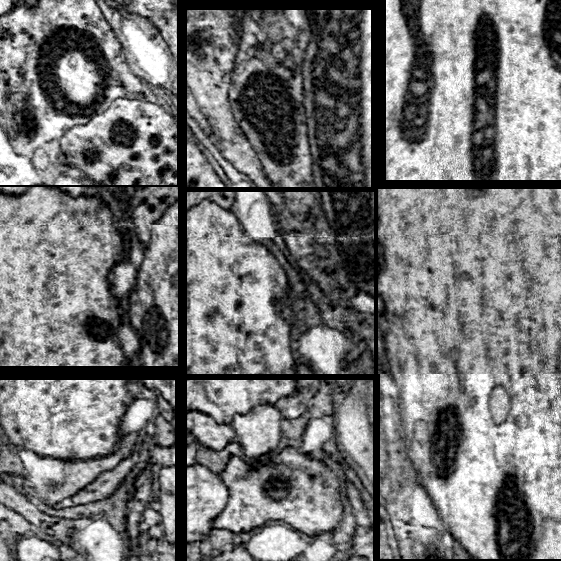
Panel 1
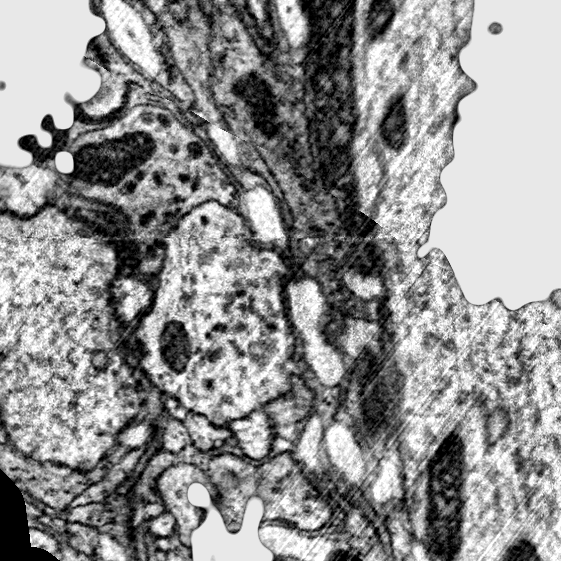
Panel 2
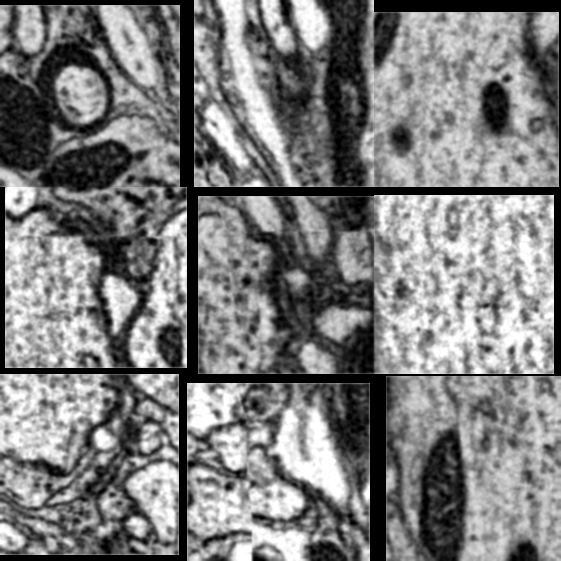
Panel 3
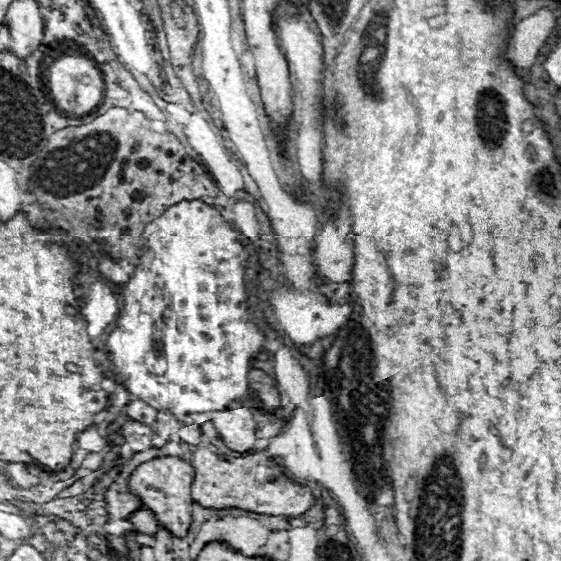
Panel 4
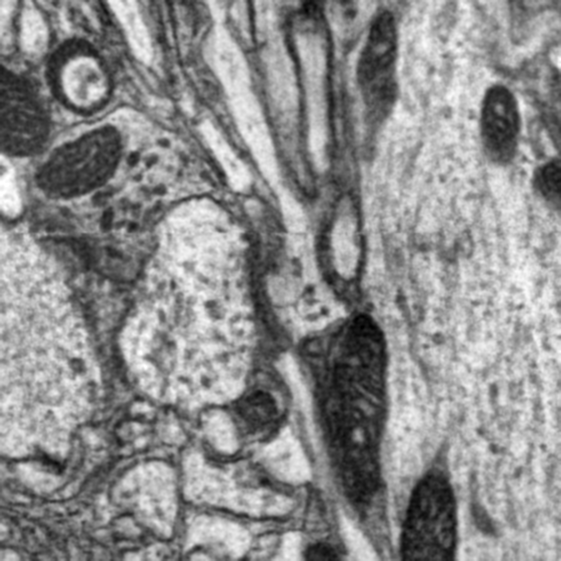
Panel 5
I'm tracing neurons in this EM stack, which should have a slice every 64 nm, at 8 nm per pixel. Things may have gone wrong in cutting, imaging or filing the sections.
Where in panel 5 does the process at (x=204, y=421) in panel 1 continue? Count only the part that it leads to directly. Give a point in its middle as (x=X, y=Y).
(x=167, y=429)

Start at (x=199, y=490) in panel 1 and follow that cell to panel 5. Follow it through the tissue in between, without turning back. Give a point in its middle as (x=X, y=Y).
(x=148, y=490)

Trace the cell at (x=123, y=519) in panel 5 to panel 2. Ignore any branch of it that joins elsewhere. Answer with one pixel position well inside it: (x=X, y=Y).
(x=162, y=526)

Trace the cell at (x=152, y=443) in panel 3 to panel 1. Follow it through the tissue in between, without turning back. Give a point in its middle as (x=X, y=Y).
(x=166, y=436)

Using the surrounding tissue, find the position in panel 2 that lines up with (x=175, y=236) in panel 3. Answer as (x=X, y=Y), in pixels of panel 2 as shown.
(x=179, y=238)

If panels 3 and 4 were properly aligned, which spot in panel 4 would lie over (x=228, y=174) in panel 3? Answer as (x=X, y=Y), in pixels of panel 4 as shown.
(x=213, y=187)

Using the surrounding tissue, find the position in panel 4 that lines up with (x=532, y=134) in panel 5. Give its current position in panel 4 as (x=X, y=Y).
(x=523, y=137)

